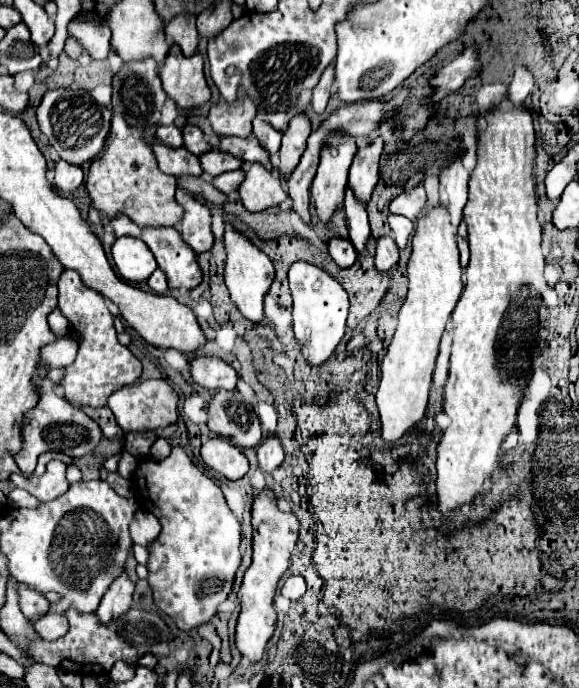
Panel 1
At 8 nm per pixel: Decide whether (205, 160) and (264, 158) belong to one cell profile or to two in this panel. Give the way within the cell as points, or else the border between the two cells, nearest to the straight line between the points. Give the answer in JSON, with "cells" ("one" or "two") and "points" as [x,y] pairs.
{"cells":"two","points":[[219,150],[225,151],[226,153],[231,153],[232,155],[234,155],[234,157],[239,157],[244,163]]}

